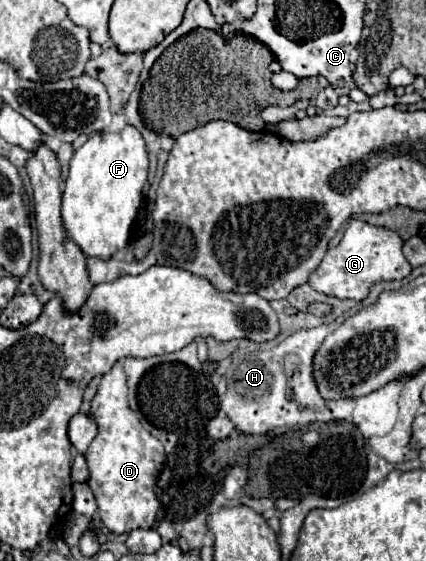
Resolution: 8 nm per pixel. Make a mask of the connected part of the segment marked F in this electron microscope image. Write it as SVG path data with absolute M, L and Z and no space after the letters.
M125 126L121 132L95 132L73 152L61 214L71 240L83 254L111 258L119 248L127 246L131 224L141 208L147 172L147 146L135 126Z

